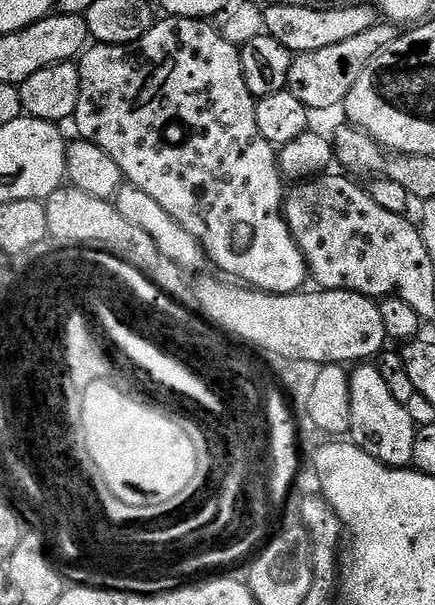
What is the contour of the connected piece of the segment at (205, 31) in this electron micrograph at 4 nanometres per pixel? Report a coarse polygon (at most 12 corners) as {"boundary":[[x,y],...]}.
{"boundary":[[171,16],[78,59],[77,135],[221,275],[303,291],[257,100],[292,51]]}

